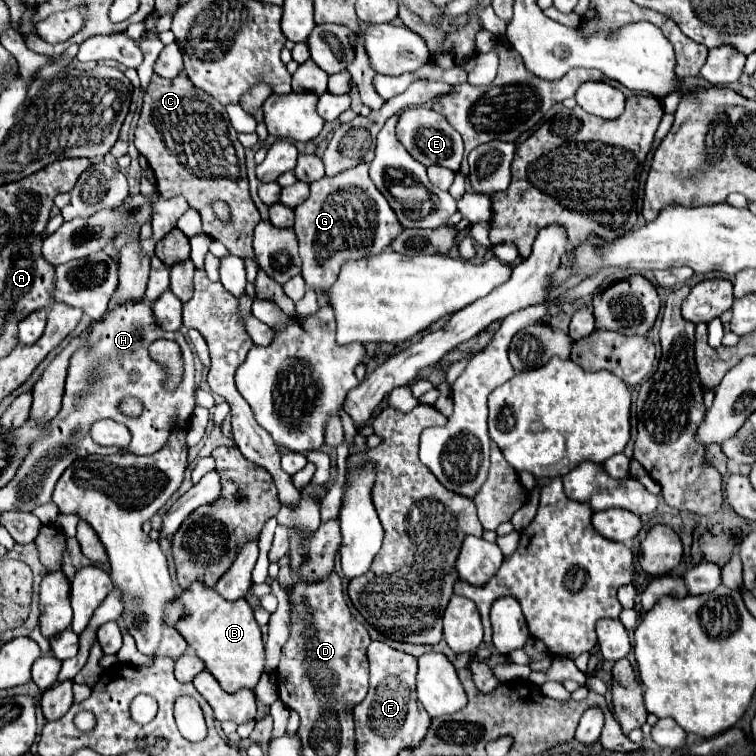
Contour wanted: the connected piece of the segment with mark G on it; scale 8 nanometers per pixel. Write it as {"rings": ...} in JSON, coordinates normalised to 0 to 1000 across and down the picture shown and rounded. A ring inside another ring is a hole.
{"rings":[[[475,216],[440,234],[411,242],[411,258],[390,274],[390,308],[401,343],[401,369],[417,385],[435,382],[454,348],[507,335],[533,306],[522,279],[488,237],[488,218]],[[446,329],[446,332],[443,332]]]}

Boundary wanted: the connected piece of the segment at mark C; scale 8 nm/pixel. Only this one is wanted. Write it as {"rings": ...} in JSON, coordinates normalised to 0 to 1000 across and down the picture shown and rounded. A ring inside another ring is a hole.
{"rings":[[[202,99],[179,171],[179,194],[194,208],[218,263],[242,258],[247,269],[263,279],[269,306],[276,313],[292,319],[306,337],[337,343],[335,303],[345,292],[345,284],[329,258],[324,197],[295,139],[287,139],[282,128],[266,123],[247,99],[234,99],[231,104]],[[282,263],[295,263],[306,271],[306,298],[292,298],[282,284]]]}

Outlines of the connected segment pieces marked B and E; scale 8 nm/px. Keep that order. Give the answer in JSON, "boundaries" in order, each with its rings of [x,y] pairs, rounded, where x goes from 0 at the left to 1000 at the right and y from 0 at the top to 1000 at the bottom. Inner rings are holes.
{"boundaries":[[[[255,769],[234,792],[218,798],[216,821],[239,837],[298,914],[311,917],[321,909],[337,911],[345,890],[351,888],[351,856],[335,806],[324,792],[298,795],[287,782],[282,782],[282,776],[269,774],[269,769]]],[[[541,142],[528,152],[525,163],[525,184],[530,192],[562,221],[567,218],[586,218],[597,226],[607,226],[610,210],[612,210],[612,184],[610,179],[583,155],[583,149],[565,144],[565,142]]]]}

